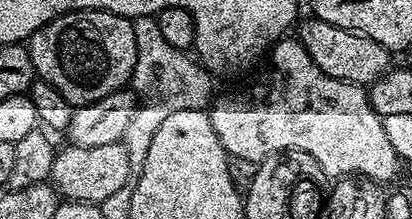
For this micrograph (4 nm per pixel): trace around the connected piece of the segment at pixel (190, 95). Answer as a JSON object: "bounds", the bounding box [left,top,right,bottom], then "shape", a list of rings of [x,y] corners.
{"bounds":[121,17,213,170],"shape":[[[134,17],[133,38],[137,38],[137,62],[129,84],[142,99],[143,96],[147,99],[147,104],[138,105],[121,143],[129,154],[129,166],[132,170],[138,170],[145,166],[145,154],[149,154],[149,142],[153,134],[157,134],[157,126],[161,126],[169,114],[177,110],[204,110],[212,103],[213,76],[184,49],[169,46],[169,41],[161,34],[161,26],[156,17]]]}

